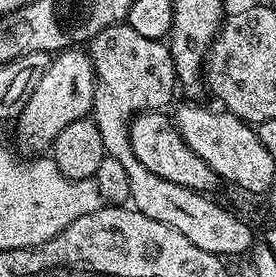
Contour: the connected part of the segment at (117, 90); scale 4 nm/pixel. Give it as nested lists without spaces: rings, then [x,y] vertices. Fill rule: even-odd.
[[[121,24],[102,28],[102,32],[87,43],[86,53],[96,77],[90,117],[102,136],[105,155],[118,160],[126,172],[134,209],[142,212],[142,216],[150,216],[150,220],[158,220],[158,224],[166,224],[166,228],[174,228],[174,232],[182,232],[182,236],[186,236],[190,244],[198,244],[202,252],[217,256],[247,255],[254,235],[242,219],[235,218],[226,207],[211,202],[207,193],[182,188],[182,184],[170,184],[170,180],[154,176],[154,172],[134,156],[134,148],[130,148],[128,126],[133,118],[143,110],[173,105],[178,83],[171,49],[161,39],[142,36],[134,32],[134,28]]]

